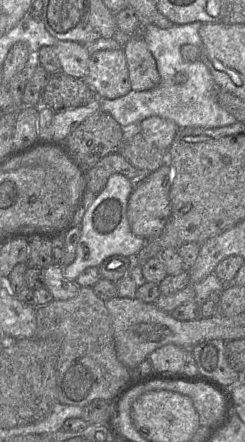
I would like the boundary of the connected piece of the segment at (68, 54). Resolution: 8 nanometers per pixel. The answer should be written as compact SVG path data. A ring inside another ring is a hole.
M58 40L54 49L60 61L61 71L76 78L85 78L90 54L82 43Z

